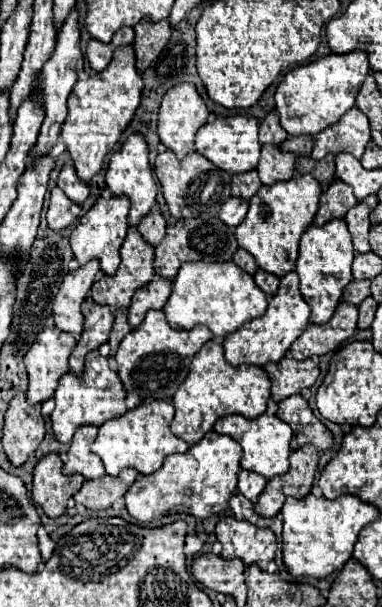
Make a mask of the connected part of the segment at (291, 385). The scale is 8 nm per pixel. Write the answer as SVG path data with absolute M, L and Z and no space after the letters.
M290 356L280 362L270 362L264 366L268 378L272 380L272 400L280 402L288 396L300 394L302 388L312 388L318 378L318 366L312 360L294 360Z

